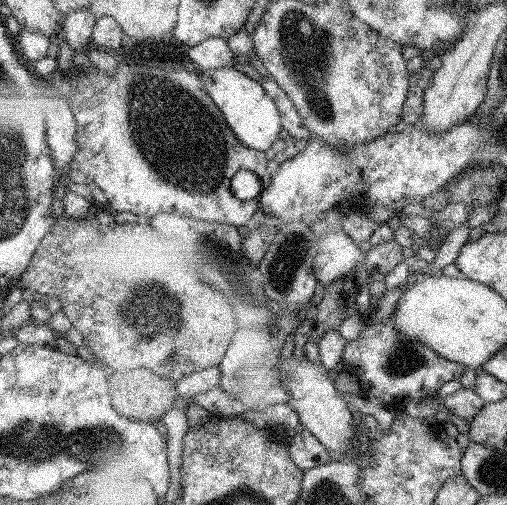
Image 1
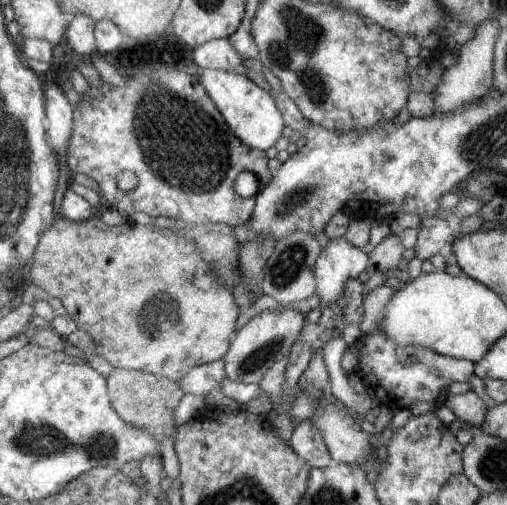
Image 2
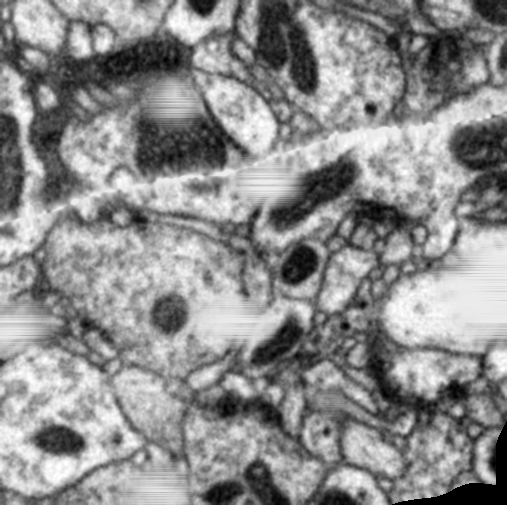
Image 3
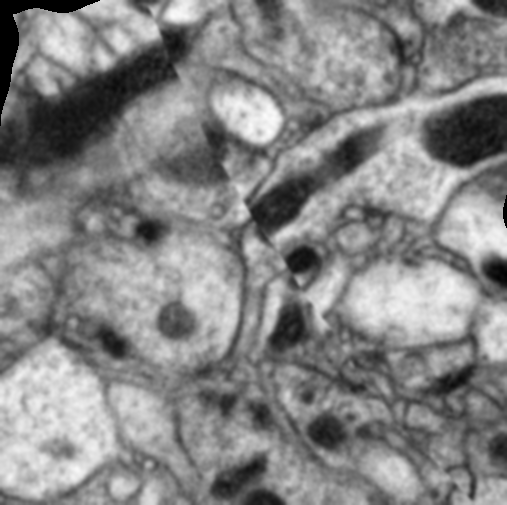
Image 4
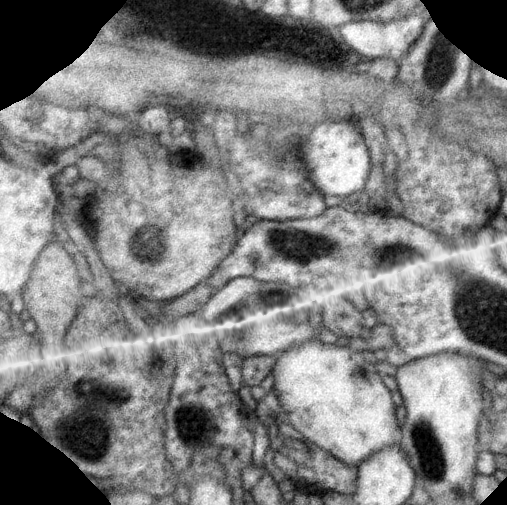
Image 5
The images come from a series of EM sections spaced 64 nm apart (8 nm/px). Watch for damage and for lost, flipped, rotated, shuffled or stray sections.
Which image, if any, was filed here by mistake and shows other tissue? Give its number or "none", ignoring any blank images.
none

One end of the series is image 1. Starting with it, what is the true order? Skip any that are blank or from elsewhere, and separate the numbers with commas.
1, 2, 3, 4, 5

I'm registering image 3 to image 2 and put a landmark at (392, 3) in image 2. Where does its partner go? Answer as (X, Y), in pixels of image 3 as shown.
(385, 4)

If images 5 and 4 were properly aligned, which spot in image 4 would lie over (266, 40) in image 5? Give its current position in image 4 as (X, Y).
(124, 92)

